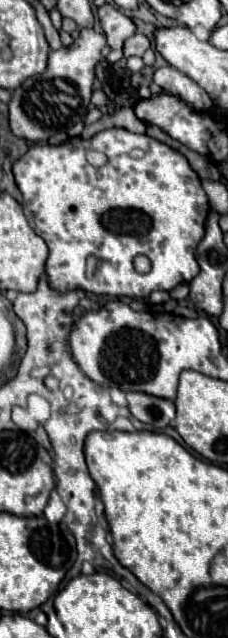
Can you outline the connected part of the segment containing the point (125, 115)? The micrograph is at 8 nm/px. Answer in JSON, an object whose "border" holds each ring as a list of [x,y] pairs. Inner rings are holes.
{"border":[[[119,108],[119,110],[115,110],[113,114],[101,116],[95,124],[85,126],[81,138],[91,138],[91,136],[95,136],[97,132],[107,130],[107,128],[125,128],[125,130],[135,132],[135,134],[145,134],[145,124],[143,124],[141,120],[137,120],[135,112],[133,112],[131,108]]]}

